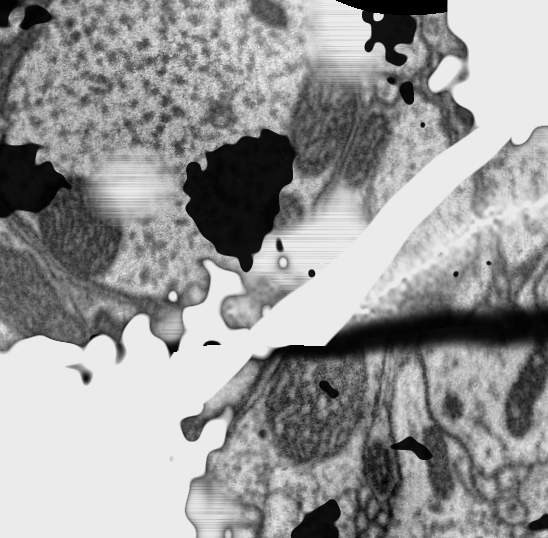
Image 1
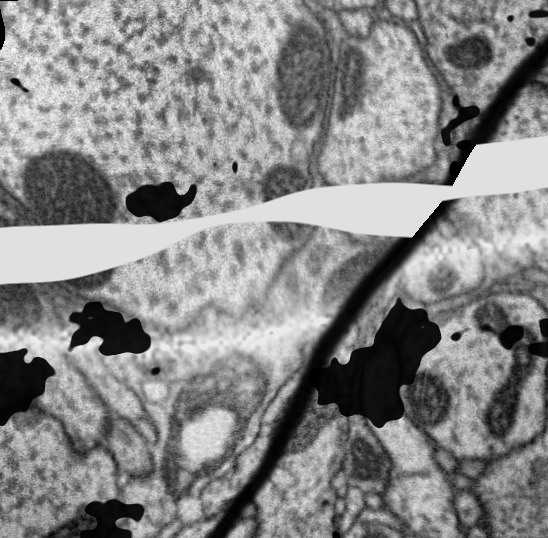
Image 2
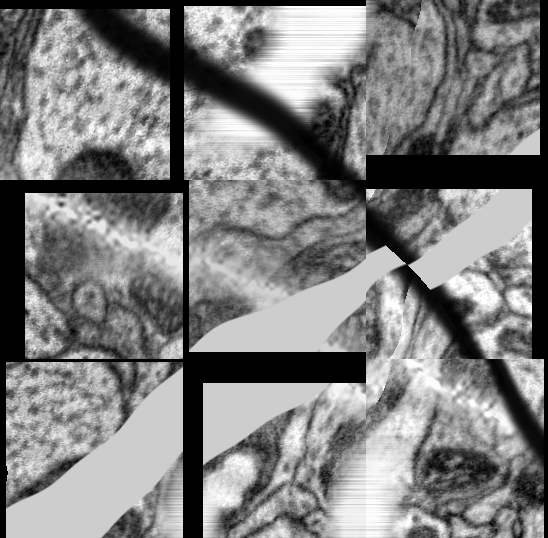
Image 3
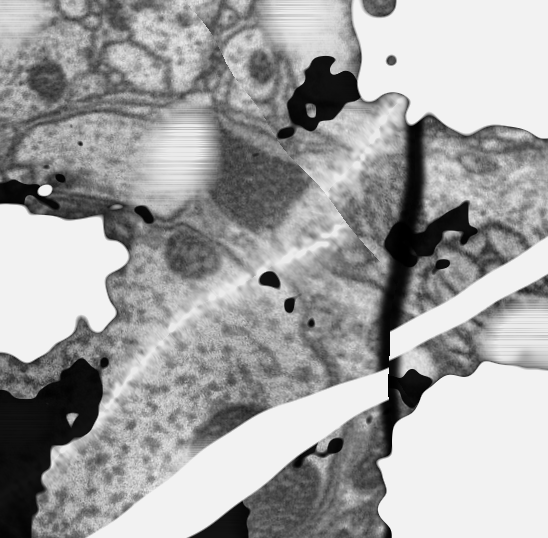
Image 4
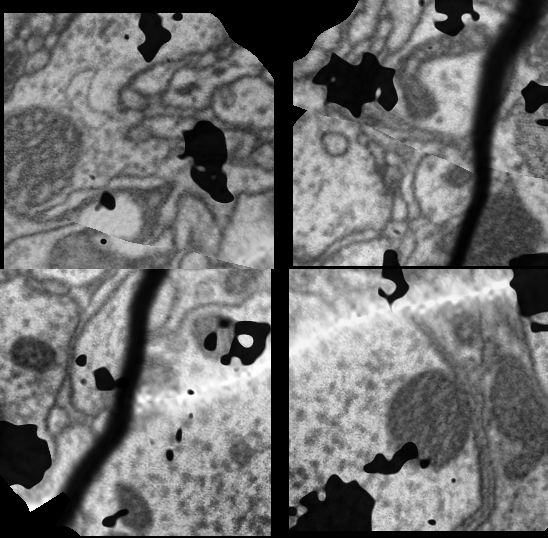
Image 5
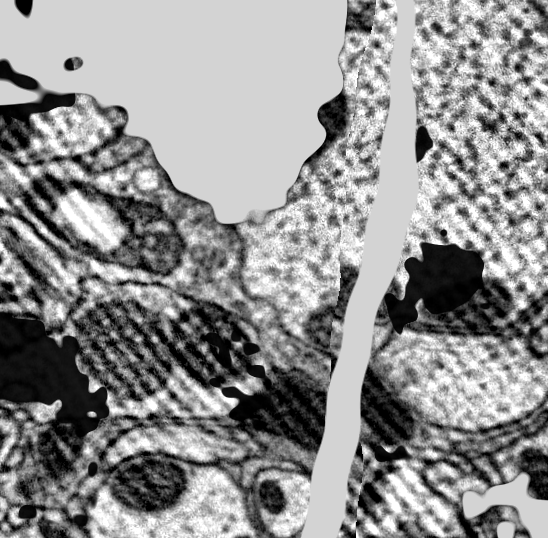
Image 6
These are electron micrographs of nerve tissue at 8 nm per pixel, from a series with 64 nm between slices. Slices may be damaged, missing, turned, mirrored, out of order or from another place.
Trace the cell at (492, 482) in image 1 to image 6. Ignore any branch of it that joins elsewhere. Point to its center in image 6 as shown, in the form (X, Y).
(88, 487)

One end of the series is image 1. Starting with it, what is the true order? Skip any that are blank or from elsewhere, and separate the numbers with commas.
1, 5, 2, 4, 6, 3

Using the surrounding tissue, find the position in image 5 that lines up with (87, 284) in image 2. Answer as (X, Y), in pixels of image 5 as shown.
(445, 378)

